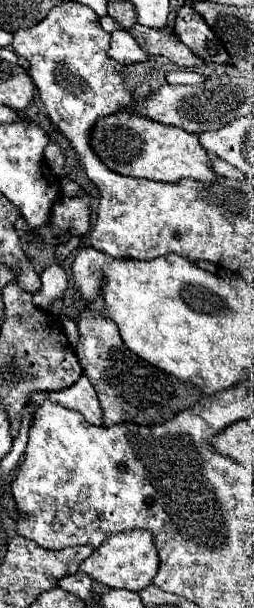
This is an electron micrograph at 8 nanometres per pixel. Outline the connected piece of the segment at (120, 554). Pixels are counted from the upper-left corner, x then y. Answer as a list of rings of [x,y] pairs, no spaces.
[[[128,530],[128,532],[114,534],[106,542],[102,542],[94,550],[94,554],[90,554],[80,564],[80,572],[88,574],[92,580],[96,580],[108,588],[124,588],[124,590],[140,592],[154,582],[158,564],[160,562],[158,562],[152,534],[148,530]]]

